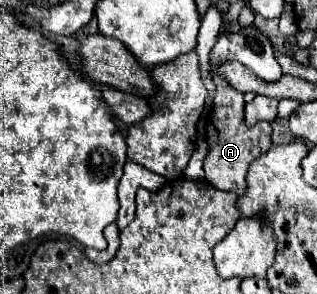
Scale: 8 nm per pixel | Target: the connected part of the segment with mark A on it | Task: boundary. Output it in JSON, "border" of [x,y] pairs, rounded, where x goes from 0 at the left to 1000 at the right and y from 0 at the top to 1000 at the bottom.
{"border":[[[694,259],[678,262],[681,330],[675,337],[675,367],[669,388],[656,401],[650,422],[650,476],[656,476],[656,531],[644,544],[644,585],[650,585],[650,612],[707,653],[744,653],[763,660],[763,646],[776,646],[776,585],[789,571],[789,558],[839,524],[852,510],[852,456],[858,456],[858,429],[852,415],[814,415],[801,435],[776,435],[763,422],[763,395],[770,395],[770,327],[748,306],[738,306]]]}

